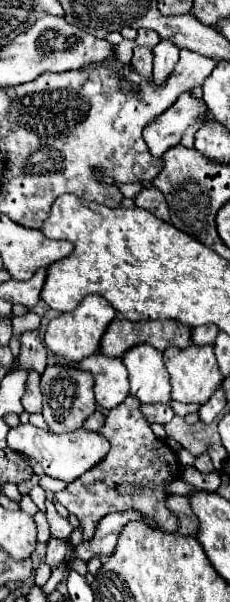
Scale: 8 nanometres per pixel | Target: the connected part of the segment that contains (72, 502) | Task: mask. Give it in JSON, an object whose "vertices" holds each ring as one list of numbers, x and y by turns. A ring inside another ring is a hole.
{"vertices":[[127,396,127,400,121,406,113,408,107,414,105,424,99,428,99,432,111,444,109,454,101,464,97,464,87,474,71,482,63,492,55,494,57,502,61,502,69,510,69,514,77,516,79,526,83,530,83,540,91,540,95,536,96,527,103,516,119,510,129,510,129,508,141,510,143,514,153,518,163,532,177,532,179,522,175,520,175,514,169,512,167,508,169,494,165,492,165,484,179,478,181,464,173,448,167,446,163,440,155,438,147,420,143,420,139,406,141,406,139,400,135,400,133,396],[123,484,125,486,135,484,139,488,135,492,121,494,117,488]]}

